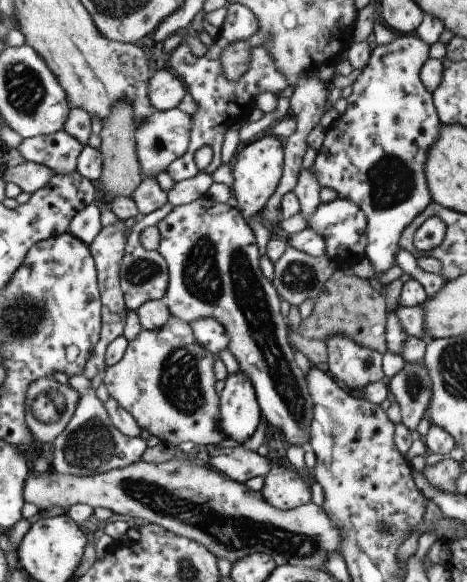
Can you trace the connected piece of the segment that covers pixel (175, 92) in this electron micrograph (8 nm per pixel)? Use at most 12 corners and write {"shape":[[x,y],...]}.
{"shape":[[165,68],[149,80],[157,111],[177,108],[185,83]]}

